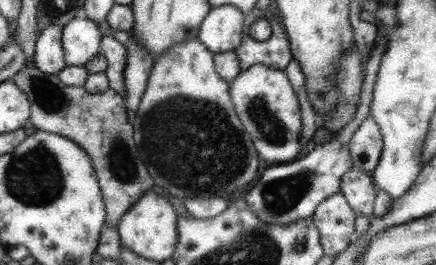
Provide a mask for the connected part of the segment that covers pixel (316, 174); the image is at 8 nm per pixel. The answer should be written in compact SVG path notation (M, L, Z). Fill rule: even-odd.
M334 138L328 144L314 148L302 160L294 160L292 163L283 163L274 168L268 168L262 174L262 180L242 198L250 204L259 220L265 223L288 224L302 217L311 217L321 202L340 193L342 176L352 167L349 146L342 146Z

